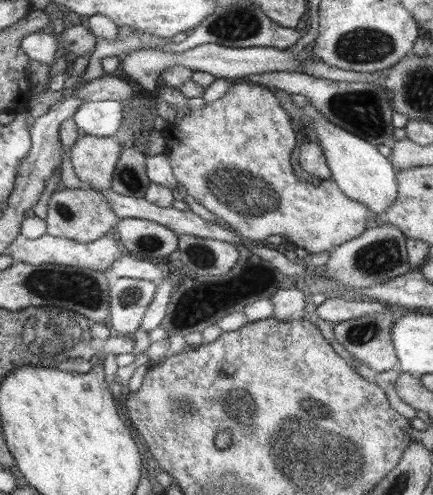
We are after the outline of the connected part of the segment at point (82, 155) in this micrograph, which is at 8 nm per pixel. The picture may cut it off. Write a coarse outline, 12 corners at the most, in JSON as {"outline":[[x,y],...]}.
{"outline":[[83,136],[70,149],[81,186],[104,191],[122,155],[115,138]]}

